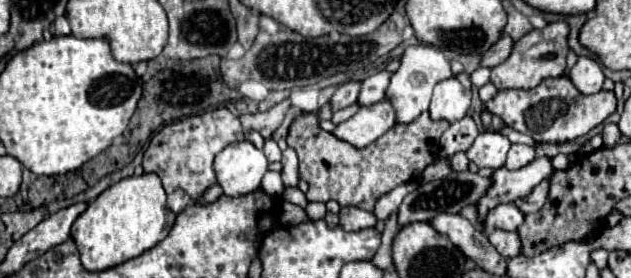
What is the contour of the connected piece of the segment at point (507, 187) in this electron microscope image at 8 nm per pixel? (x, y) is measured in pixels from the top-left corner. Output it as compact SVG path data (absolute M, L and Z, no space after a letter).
M537 156L533 162L519 170L507 170L499 168L493 174L493 186L489 188L487 196L479 202L479 220L483 222L487 210L505 204L515 202L517 198L525 198L539 182L549 178L553 172L553 164L549 156Z

